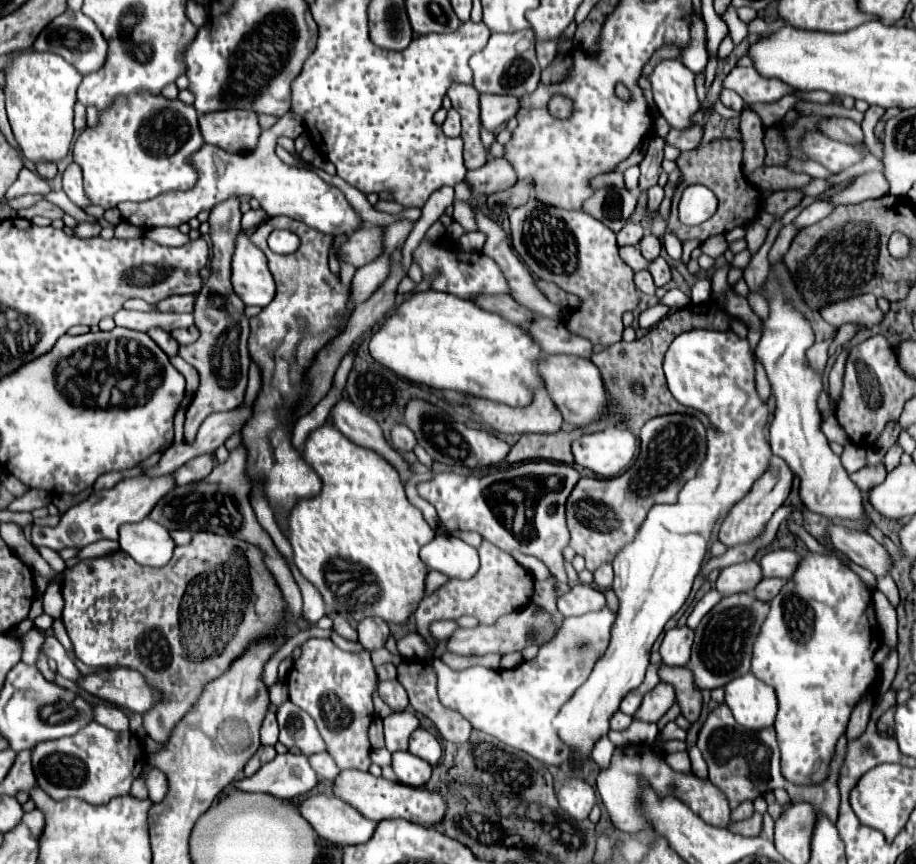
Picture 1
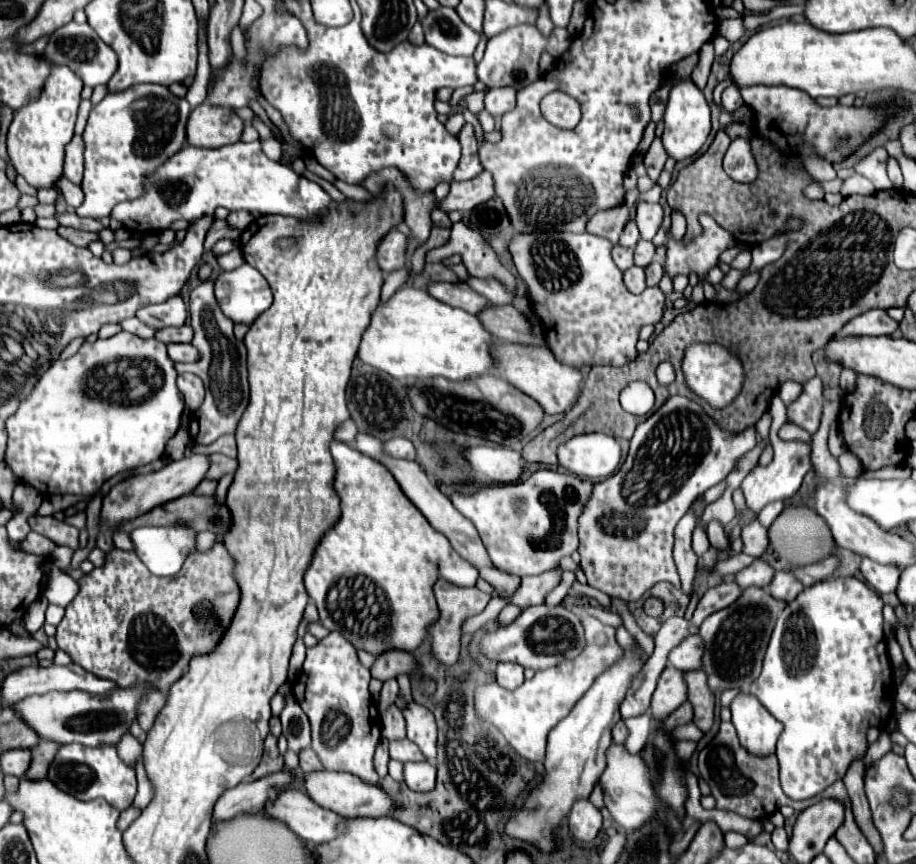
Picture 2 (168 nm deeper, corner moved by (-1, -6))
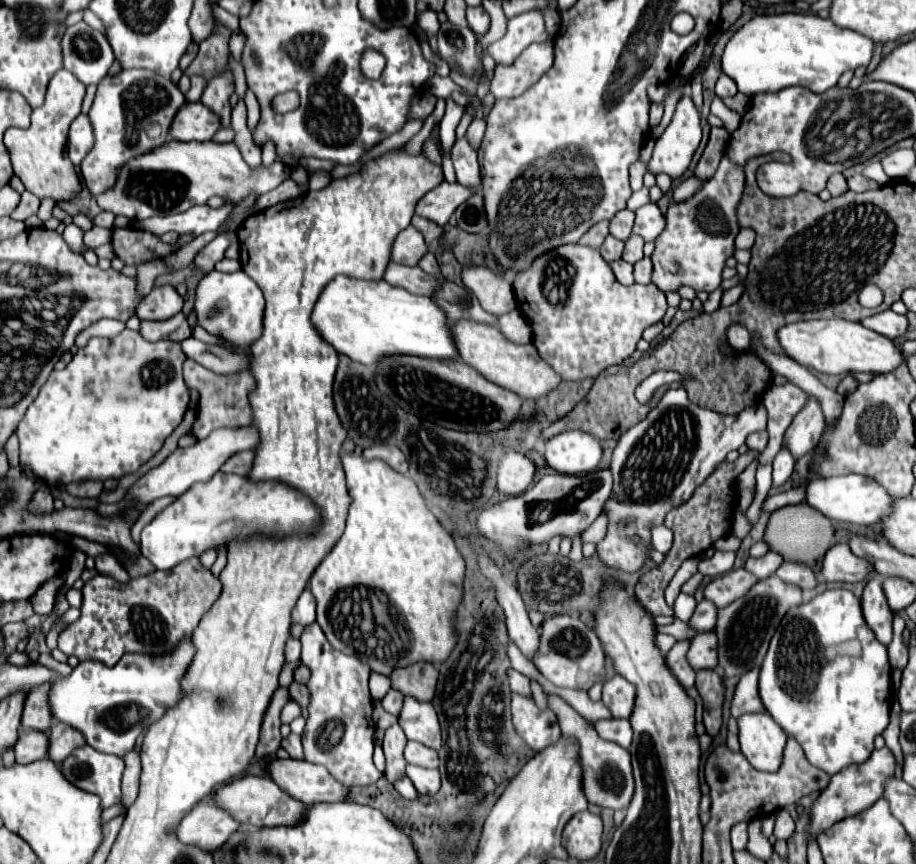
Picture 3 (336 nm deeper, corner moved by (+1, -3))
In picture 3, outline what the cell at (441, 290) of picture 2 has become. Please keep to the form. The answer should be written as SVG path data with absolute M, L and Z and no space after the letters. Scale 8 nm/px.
M388 262L388 268L382 276L390 286L404 288L412 294L422 294L422 296L432 296L434 288L438 282L434 278L428 278L418 266L404 266L396 262Z

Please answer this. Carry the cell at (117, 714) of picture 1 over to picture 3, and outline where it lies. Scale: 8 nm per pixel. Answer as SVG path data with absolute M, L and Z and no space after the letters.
M132 750L124 756L124 762L126 762L126 770L124 770L124 778L122 778L122 806L128 810L128 806L132 806L138 796L142 768L140 768L138 754Z

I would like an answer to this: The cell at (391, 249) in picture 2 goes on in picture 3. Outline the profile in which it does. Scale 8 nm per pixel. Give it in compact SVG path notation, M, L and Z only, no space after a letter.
M408 226L398 234L392 246L392 262L416 266L426 252L428 252L428 246L424 242L424 236L414 226Z

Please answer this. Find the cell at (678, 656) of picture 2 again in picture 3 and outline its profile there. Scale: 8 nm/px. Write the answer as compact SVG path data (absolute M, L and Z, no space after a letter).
M706 632L706 634L698 634L696 638L692 638L692 646L688 650L688 662L694 670L702 670L702 668L716 668L718 664L718 652L716 652L718 640L714 632Z

